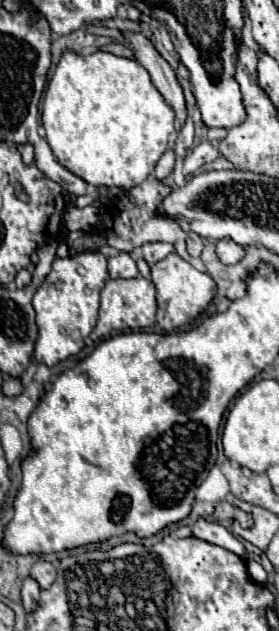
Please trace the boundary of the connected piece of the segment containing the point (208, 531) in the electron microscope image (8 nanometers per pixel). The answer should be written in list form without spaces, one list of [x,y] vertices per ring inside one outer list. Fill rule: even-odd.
[[[199,518],[191,530],[193,530],[193,536],[199,538],[199,540],[205,540],[205,542],[209,542],[209,544],[221,546],[221,548],[237,554],[239,558],[247,558],[247,552],[245,552],[241,540],[235,538],[235,536],[233,536],[225,526],[221,526],[219,522]]]

